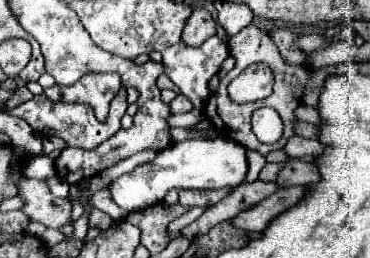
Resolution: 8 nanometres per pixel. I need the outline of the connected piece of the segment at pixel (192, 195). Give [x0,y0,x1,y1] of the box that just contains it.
[177,188,231,206]

